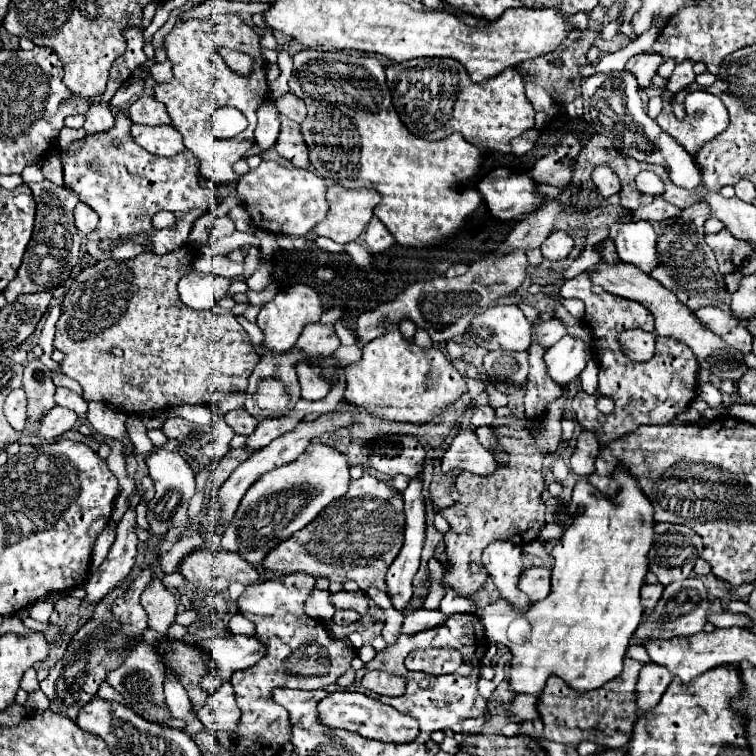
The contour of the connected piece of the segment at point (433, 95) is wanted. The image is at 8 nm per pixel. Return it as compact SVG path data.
M454 59L404 61L386 69L394 109L402 123L416 137L440 141L458 131L468 143L510 155L510 141L534 127L534 107L524 95L524 81L516 69L506 69L498 77L478 85Z

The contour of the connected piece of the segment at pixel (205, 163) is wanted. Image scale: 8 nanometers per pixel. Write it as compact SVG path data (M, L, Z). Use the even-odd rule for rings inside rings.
M210 15L206 19L188 19L188 21L178 21L174 25L174 29L164 37L164 47L166 47L166 55L172 61L172 73L174 77L168 83L156 83L154 85L154 99L164 103L168 109L168 115L172 119L172 125L180 131L182 135L182 143L188 151L192 151L192 155L198 159L200 175L214 183L234 183L238 177L232 171L234 161L242 159L244 153L248 153L254 147L254 129L256 129L256 111L258 107L268 99L268 83L266 83L266 59L264 59L264 49L260 47L260 35L254 27L246 25L240 17L236 15ZM220 47L234 47L240 51L246 51L248 55L252 55L256 59L254 65L254 73L250 77L242 77L236 75L234 71L230 71L224 63L224 59L220 57ZM208 105L230 105L240 109L246 119L248 119L248 127L244 131L240 131L238 135L230 137L230 139L218 139L212 137L206 129L208 123Z

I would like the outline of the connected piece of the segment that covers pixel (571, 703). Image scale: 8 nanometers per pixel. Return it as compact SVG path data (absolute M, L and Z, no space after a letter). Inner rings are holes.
M634 659L624 661L624 671L610 683L602 685L602 689L594 689L590 693L574 693L574 689L566 687L566 683L558 677L550 677L546 689L538 697L538 713L544 723L542 739L556 741L562 745L578 747L580 741L602 741L602 735L612 737L614 733L622 733L630 739L636 717L634 717L634 681L638 681L642 665Z

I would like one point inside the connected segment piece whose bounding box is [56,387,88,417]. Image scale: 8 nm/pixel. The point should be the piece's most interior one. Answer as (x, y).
(65, 397)

